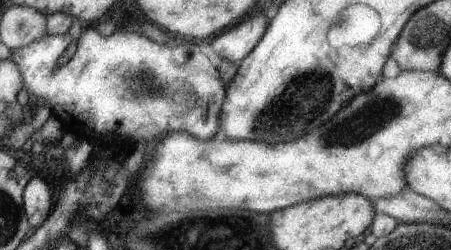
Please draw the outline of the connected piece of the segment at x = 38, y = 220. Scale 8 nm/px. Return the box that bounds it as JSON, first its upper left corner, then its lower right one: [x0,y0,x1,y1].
[22,178,53,230]

